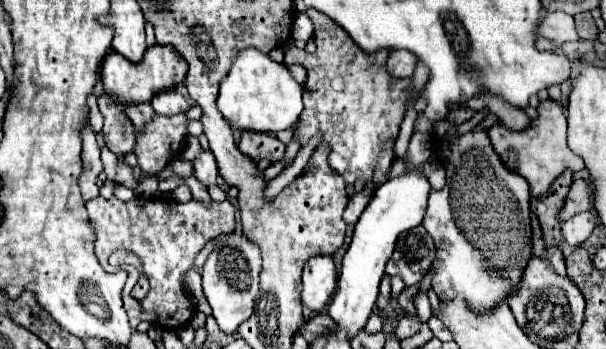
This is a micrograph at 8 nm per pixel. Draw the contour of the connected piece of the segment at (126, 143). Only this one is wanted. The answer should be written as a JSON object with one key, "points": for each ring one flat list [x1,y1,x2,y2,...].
{"points":[[105,94,99,96,99,110,105,118,103,136,105,136,107,148,117,156,125,156,133,152,137,142,137,136,135,136,137,132,133,124,129,124,129,118,125,116,125,112,117,112,117,108,109,104,109,98]]}

